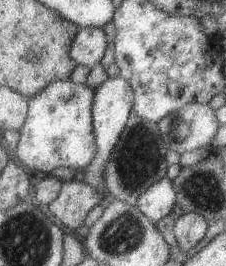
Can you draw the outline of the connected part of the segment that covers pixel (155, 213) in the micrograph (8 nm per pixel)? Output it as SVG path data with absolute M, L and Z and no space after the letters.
M170 178L150 186L138 200L137 205L154 223L163 221L177 206L175 184Z

